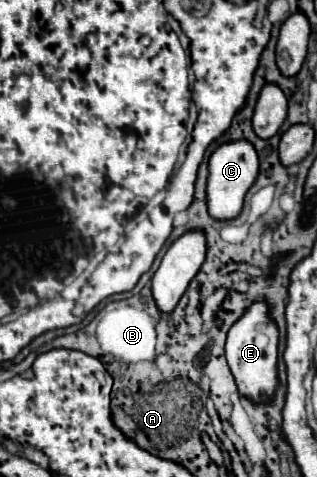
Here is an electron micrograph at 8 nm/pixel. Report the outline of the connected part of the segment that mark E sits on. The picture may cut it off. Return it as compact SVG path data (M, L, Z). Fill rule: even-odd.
M254 303L228 331L226 359L236 379L238 391L252 401L268 401L276 389L276 361L278 361L278 329L268 319L266 303Z

